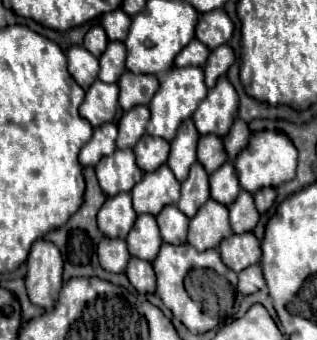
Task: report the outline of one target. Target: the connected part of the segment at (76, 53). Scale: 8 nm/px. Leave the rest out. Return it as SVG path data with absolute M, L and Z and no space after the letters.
M71 46L67 58L69 58L69 72L73 74L75 82L87 90L97 78L99 60L83 46Z

